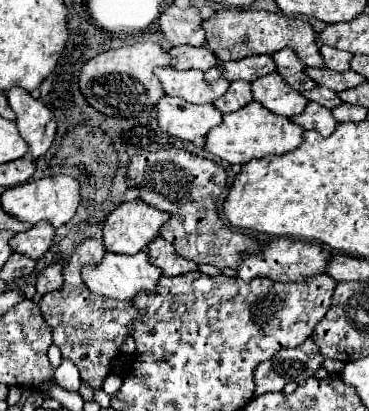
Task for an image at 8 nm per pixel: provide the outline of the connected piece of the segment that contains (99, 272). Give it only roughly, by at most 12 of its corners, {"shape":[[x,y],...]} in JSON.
{"shape":[[107,252],[83,268],[83,282],[103,298],[133,302],[155,292],[161,268],[147,252]]}

